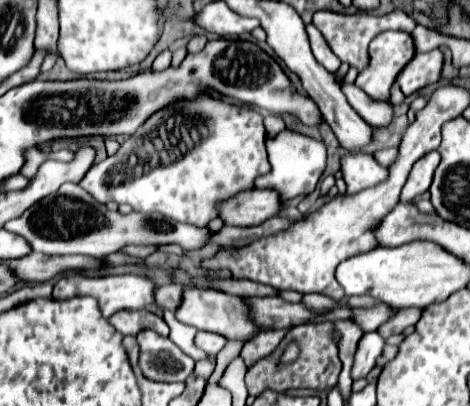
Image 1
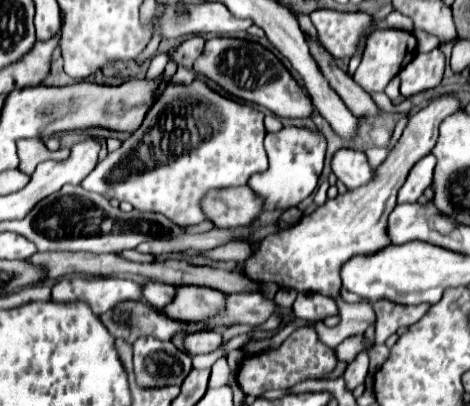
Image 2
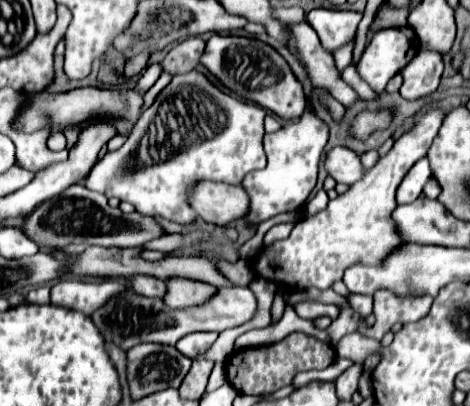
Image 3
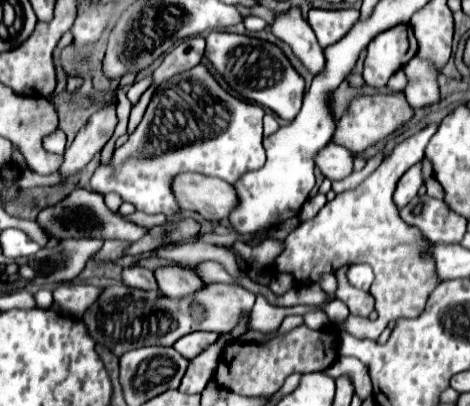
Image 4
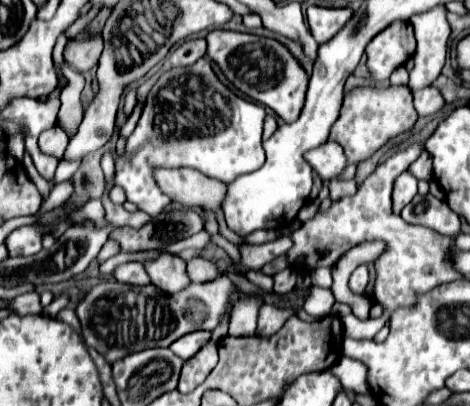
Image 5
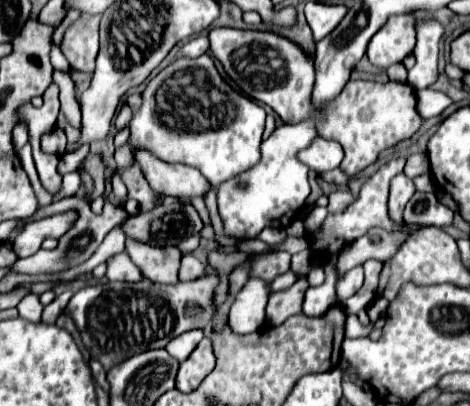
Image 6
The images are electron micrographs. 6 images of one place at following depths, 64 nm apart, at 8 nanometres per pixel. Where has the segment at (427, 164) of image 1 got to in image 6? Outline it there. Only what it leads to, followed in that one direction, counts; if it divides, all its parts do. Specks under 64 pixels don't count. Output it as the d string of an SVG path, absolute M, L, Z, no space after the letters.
M404 174L396 176L390 184L390 196L388 196L388 214L392 216L392 220L402 222L402 210L404 204L412 198L412 194L416 192L414 184L410 178L406 178Z

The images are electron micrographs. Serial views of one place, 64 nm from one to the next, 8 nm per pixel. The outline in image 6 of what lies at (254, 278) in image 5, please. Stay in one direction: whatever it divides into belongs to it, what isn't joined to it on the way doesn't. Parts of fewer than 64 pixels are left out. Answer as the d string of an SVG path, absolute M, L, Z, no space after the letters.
M300 278L292 288L282 290L282 292L272 292L266 308L266 318L270 324L278 326L282 324L288 316L298 314L302 310L302 300L294 298L294 290L304 290L308 286L306 278Z

